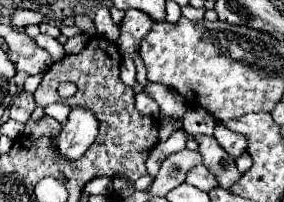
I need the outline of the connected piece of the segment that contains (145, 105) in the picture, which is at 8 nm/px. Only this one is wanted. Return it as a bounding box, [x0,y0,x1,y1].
[136,94,160,118]

